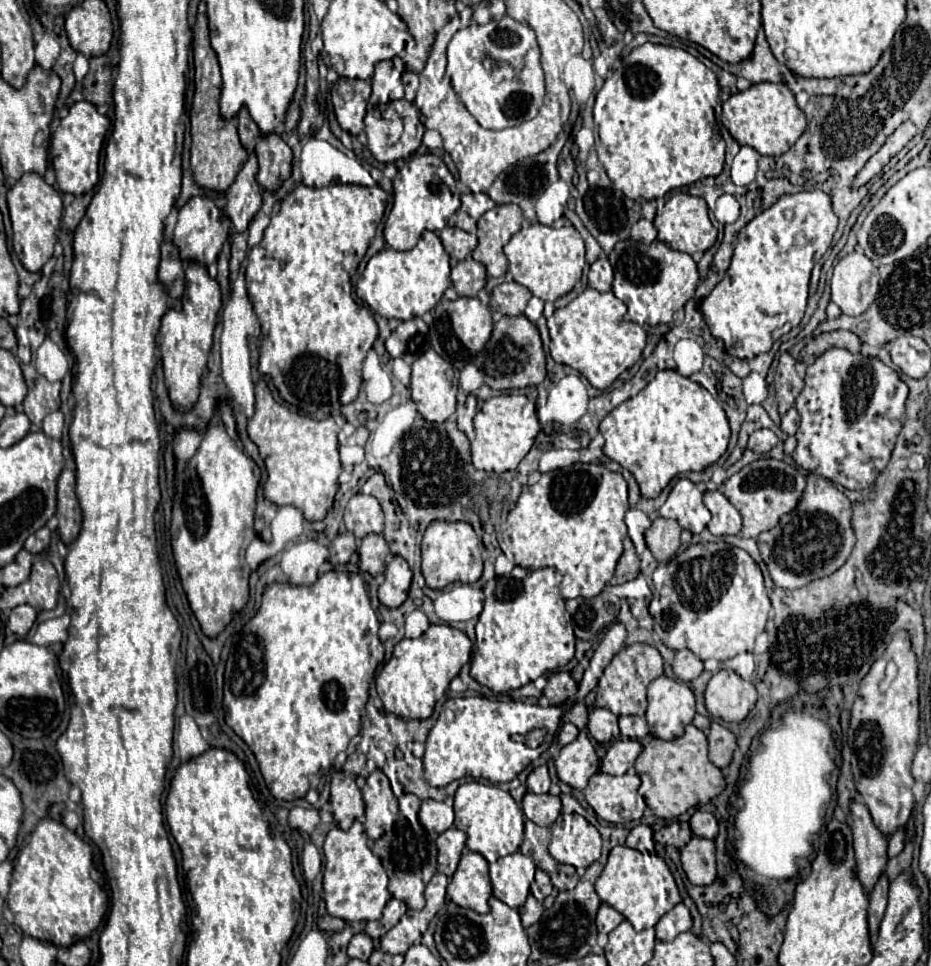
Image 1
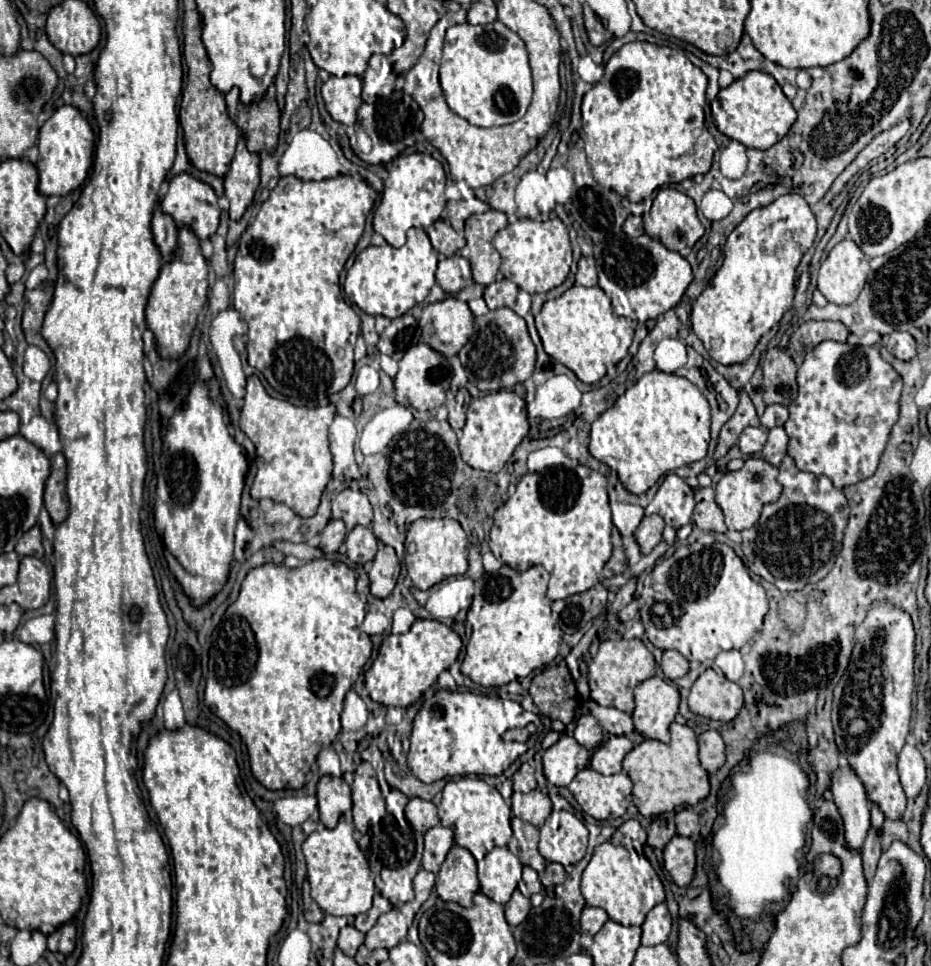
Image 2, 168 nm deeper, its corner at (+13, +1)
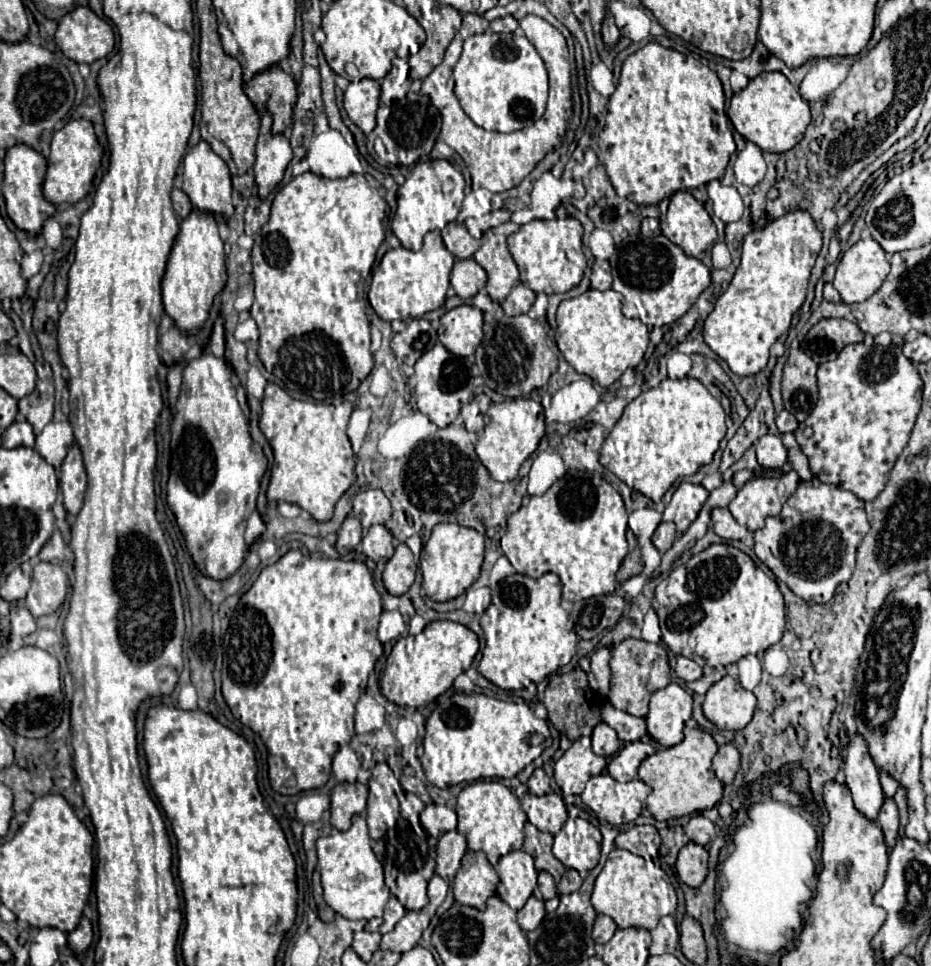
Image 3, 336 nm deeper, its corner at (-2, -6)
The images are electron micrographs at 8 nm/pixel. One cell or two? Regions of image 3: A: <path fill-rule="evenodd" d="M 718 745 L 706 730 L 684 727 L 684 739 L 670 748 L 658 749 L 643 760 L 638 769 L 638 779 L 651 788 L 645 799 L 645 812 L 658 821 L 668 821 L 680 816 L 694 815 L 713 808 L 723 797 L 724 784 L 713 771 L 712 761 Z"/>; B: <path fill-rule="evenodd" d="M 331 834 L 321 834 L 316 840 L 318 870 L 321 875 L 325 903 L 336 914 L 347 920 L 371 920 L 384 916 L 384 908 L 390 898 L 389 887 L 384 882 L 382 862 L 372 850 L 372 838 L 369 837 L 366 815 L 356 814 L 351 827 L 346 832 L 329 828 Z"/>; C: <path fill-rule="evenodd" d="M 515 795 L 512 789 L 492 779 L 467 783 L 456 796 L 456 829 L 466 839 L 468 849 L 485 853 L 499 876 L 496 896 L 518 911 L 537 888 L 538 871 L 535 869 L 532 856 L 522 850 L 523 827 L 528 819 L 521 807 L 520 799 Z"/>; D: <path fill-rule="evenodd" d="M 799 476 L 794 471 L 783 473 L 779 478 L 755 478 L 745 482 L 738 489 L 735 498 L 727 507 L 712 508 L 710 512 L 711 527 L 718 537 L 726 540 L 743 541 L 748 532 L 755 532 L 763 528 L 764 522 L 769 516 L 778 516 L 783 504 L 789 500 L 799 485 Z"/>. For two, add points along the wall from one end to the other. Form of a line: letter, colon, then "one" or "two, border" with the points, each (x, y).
A: one
B: one
C: two, border (521, 849), (509, 851), (495, 865)
D: two, border (726, 507), (732, 517), (749, 531)

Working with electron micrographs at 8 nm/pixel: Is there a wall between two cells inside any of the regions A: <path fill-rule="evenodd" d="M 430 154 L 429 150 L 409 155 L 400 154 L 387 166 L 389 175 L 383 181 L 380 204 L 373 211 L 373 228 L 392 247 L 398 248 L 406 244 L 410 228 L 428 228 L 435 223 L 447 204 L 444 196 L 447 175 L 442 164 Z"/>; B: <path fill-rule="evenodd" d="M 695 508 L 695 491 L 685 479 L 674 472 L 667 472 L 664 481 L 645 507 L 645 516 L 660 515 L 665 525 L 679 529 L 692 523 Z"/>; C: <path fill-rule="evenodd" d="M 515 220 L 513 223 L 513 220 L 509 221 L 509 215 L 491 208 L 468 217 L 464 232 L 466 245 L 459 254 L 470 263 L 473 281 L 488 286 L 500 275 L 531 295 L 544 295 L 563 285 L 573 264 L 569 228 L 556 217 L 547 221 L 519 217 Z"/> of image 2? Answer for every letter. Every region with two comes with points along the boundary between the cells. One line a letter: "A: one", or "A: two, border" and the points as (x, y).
A: one
B: one
C: two, border (509, 221), (506, 226), (493, 236), (491, 241), (500, 258), (498, 267), (500, 274)

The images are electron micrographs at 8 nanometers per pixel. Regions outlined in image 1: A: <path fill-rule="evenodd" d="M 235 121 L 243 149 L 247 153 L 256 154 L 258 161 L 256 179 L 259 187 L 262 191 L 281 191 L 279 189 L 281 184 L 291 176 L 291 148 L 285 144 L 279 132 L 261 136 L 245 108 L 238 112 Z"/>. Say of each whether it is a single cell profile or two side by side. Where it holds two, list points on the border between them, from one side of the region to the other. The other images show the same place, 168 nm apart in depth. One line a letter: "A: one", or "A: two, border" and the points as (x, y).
A: one

